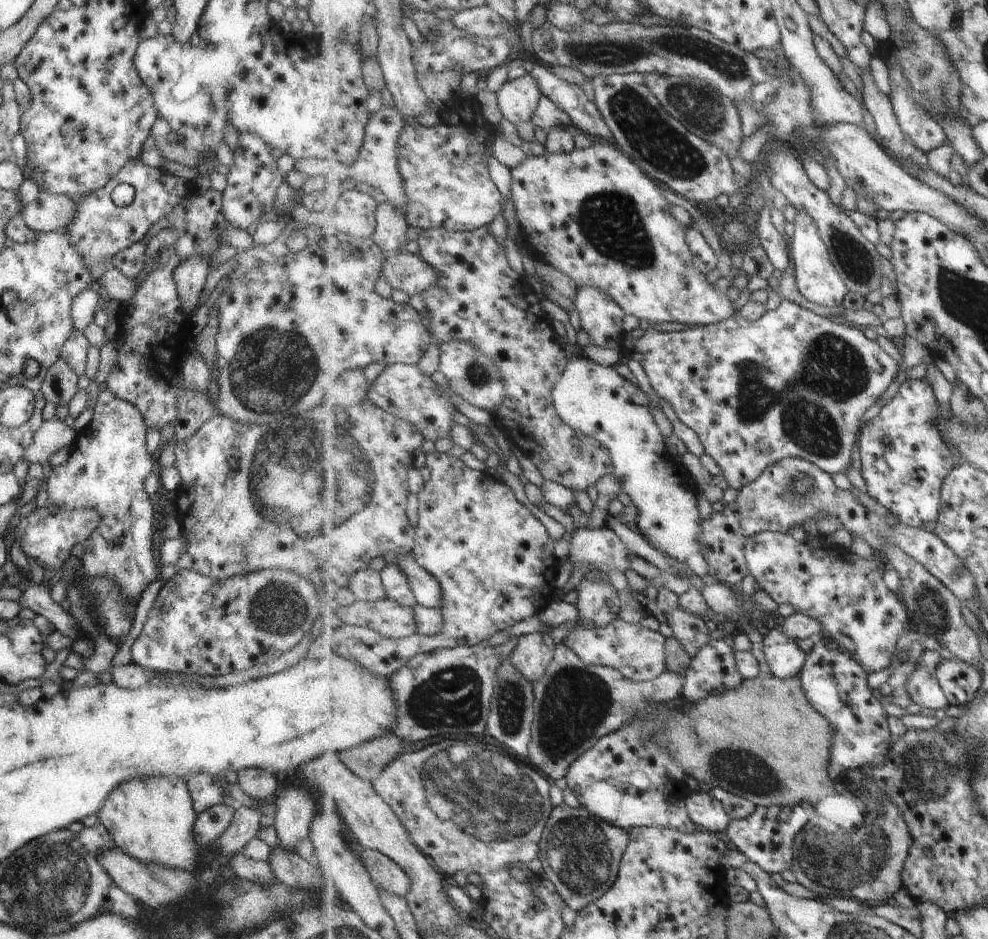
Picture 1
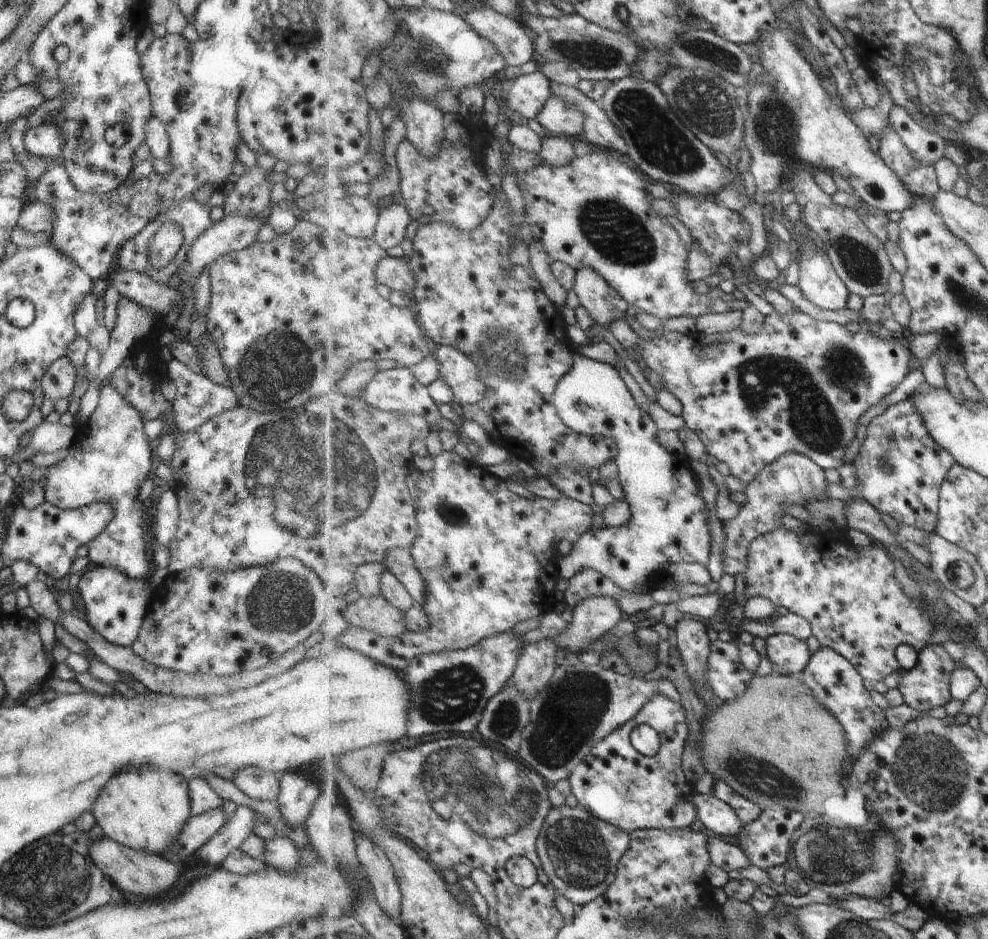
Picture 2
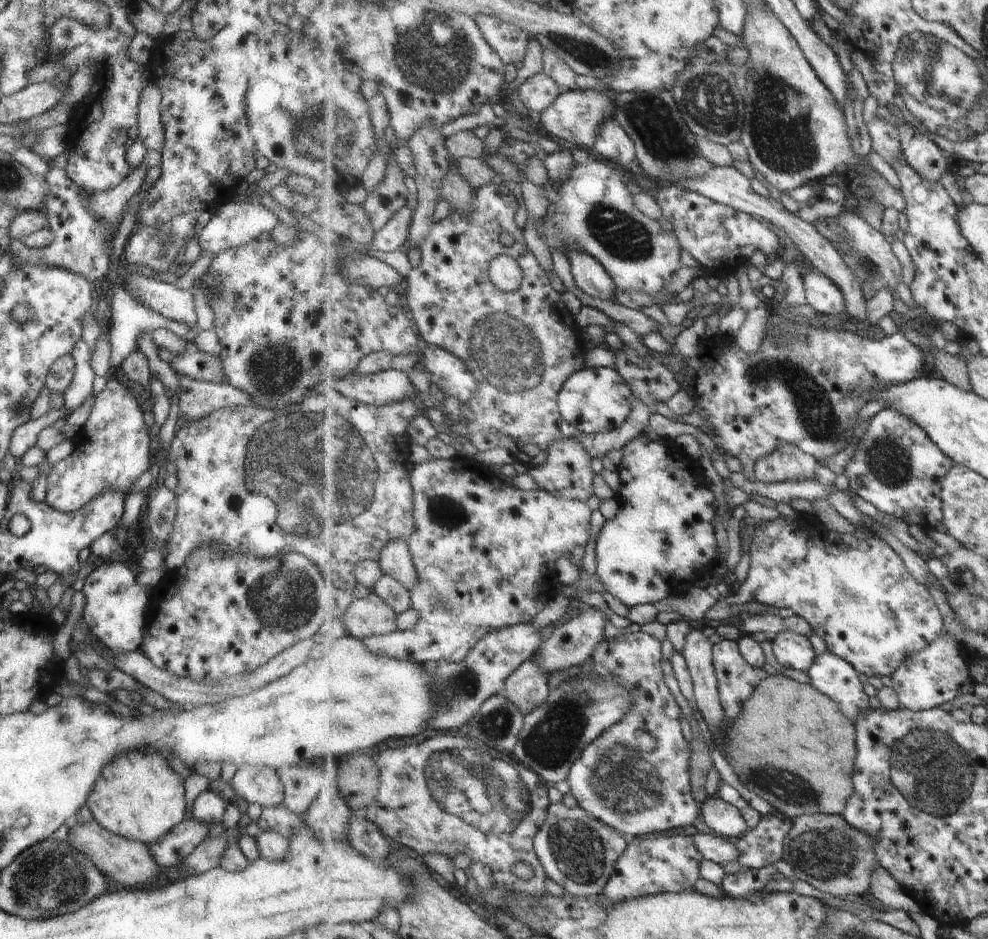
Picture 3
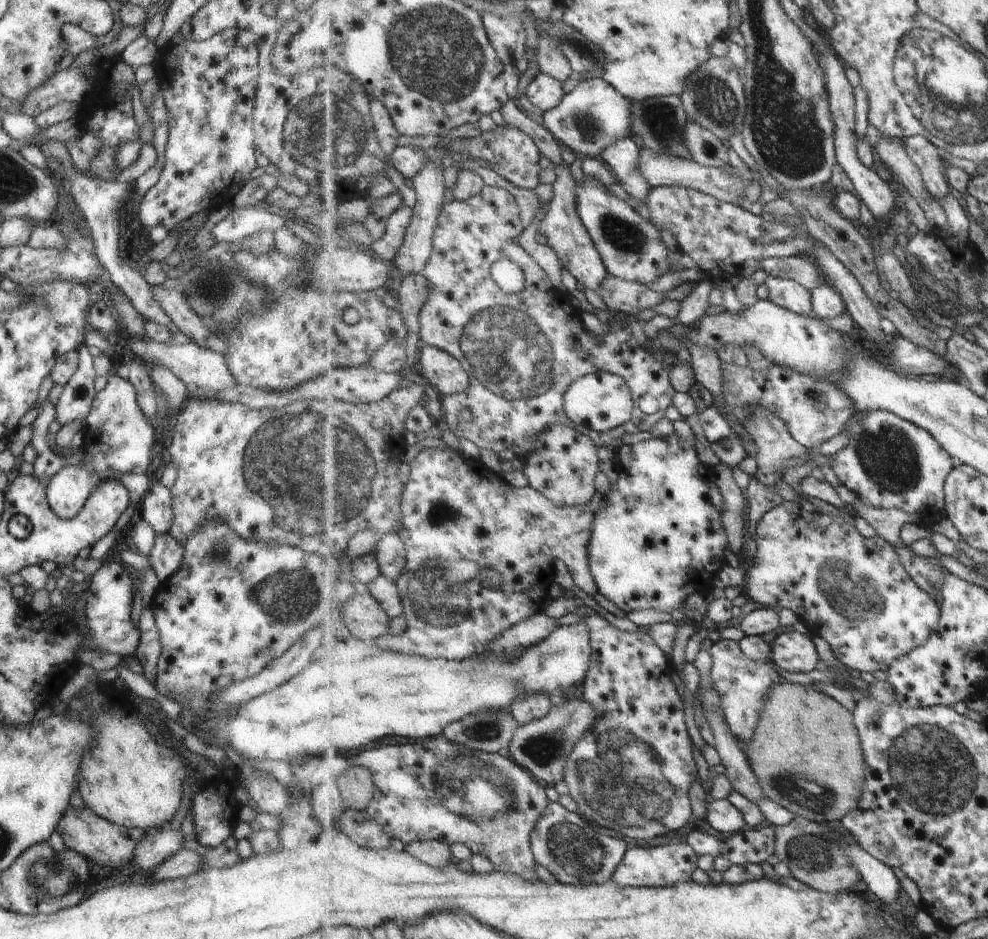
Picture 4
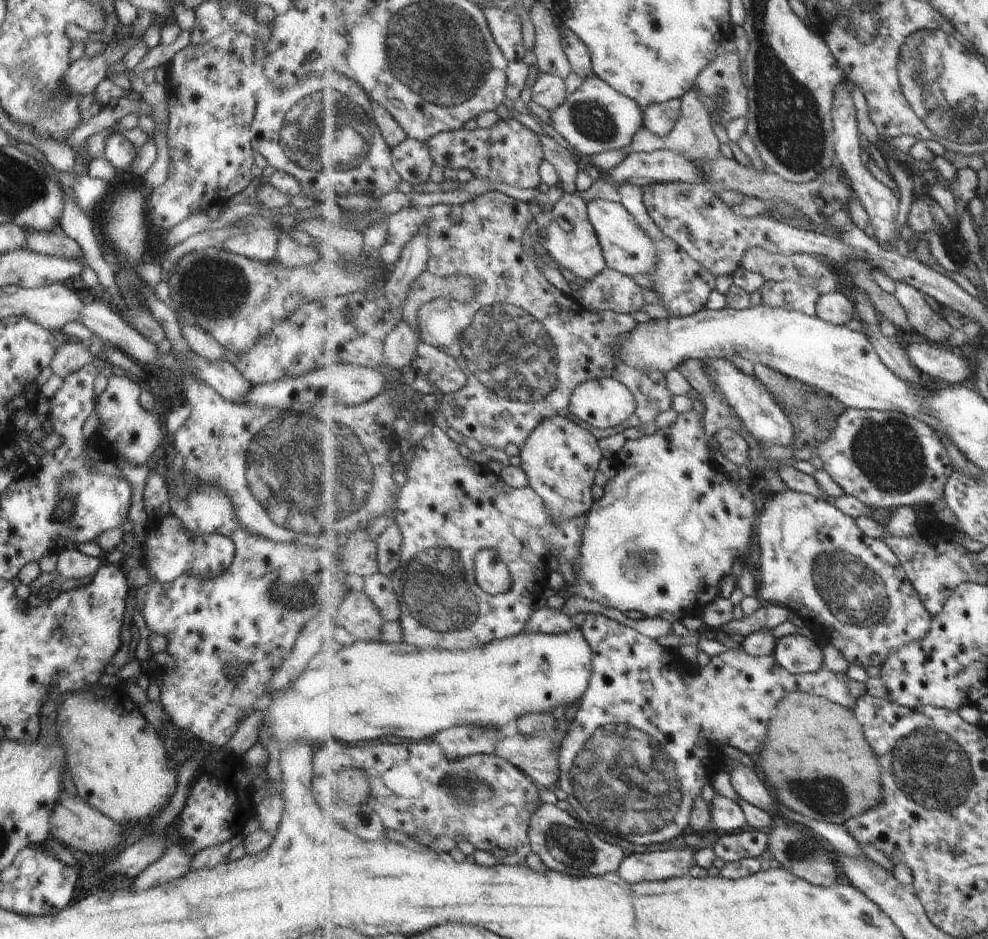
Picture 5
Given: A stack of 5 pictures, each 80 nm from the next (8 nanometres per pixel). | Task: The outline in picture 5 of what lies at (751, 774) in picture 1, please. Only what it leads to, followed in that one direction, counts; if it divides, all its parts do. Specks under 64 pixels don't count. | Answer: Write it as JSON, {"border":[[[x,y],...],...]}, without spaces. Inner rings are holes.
{"border":[[[795,691],[786,694],[778,704],[769,730],[770,738],[760,755],[760,763],[766,784],[784,808],[816,821],[845,826],[849,819],[880,805],[883,794],[882,770],[854,709],[845,708],[819,695]]]}

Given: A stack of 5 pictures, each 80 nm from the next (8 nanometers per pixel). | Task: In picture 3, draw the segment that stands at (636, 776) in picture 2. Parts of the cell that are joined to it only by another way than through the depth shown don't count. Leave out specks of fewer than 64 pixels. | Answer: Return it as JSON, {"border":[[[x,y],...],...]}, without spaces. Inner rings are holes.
{"border":[[[638,631],[613,641],[605,638],[599,641],[591,660],[583,664],[581,670],[594,681],[599,677],[612,681],[632,695],[630,709],[621,722],[617,722],[601,733],[595,741],[588,744],[582,755],[573,763],[570,776],[566,780],[578,806],[605,824],[627,834],[628,839],[644,837],[653,832],[667,832],[673,828],[692,826],[700,814],[699,804],[692,795],[690,779],[690,758],[692,748],[681,732],[681,708],[667,688],[663,670],[661,670],[661,642],[649,634]],[[643,738],[656,738],[656,747],[647,752],[643,749]]]}

